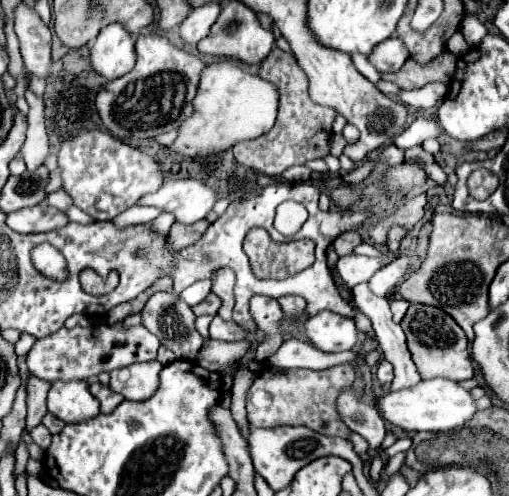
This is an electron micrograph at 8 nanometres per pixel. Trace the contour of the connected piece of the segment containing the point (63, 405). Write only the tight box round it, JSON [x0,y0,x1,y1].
[47,381,99,423]

